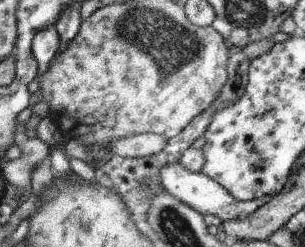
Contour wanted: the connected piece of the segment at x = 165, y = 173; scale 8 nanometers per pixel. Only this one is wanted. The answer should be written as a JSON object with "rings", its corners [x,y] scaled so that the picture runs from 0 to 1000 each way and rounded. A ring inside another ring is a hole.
{"rings":[[[587,656],[534,672],[521,688],[521,737],[551,785],[561,785],[577,810],[600,818],[636,858],[646,858],[662,874],[672,866],[702,866],[708,883],[718,883],[721,899],[797,887],[803,874],[826,866],[852,830],[862,830],[879,802],[892,794],[882,789],[826,814],[777,814],[711,737],[689,729],[689,721],[662,696],[633,700],[610,688]]]}

